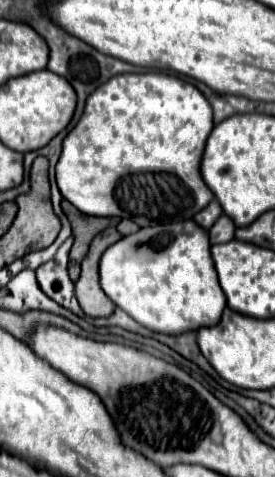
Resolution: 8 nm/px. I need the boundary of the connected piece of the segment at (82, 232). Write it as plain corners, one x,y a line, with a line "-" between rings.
67,202
63,204
63,208
65,208
63,212
67,214
67,218
71,222
73,238
75,238
71,254
69,254
69,276
75,282
79,278
79,264
85,258
85,254
87,254
89,242
93,240
95,234
99,234
101,230
105,230
111,224
111,218
95,218
95,216
81,214
79,210
75,210

